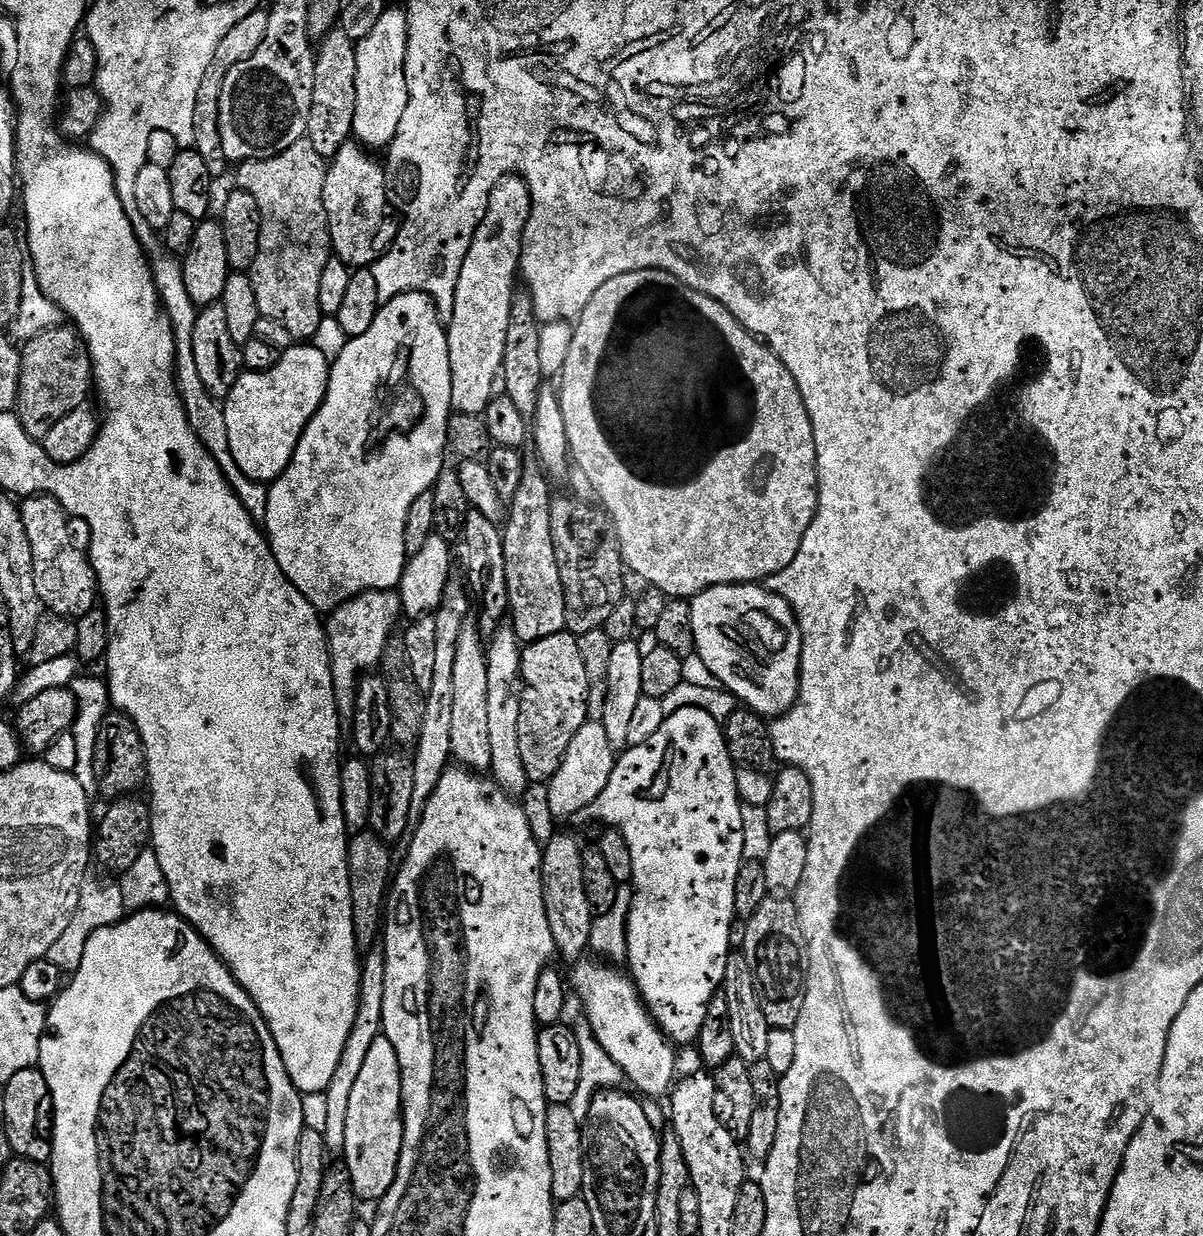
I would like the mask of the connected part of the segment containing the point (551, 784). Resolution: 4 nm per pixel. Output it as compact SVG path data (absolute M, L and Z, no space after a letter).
M588 720L574 734L566 754L562 758L562 766L547 781L548 808L556 816L576 816L583 808L591 809L595 805L598 794L606 790L606 782L614 770L618 756L606 738L606 730L599 720Z

